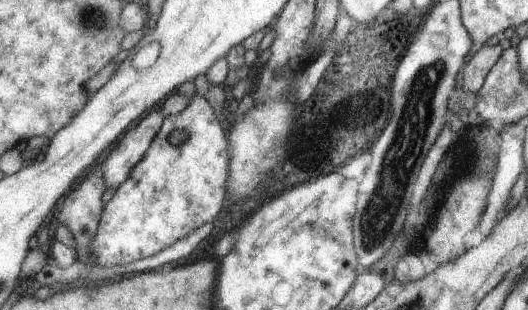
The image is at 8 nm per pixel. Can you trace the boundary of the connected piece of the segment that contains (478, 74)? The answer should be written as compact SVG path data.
M483 45L467 62L463 74L462 90L476 93L483 86L485 77L495 66L503 51L500 45Z

